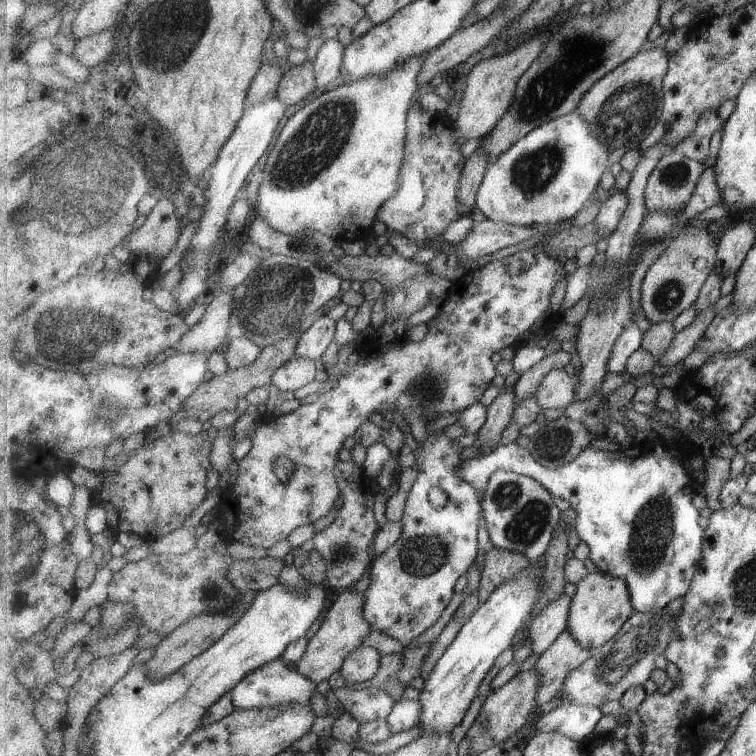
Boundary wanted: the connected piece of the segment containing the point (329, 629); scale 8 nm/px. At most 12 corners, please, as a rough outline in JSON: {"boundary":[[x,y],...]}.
{"boundary":[[365,592],[331,604],[295,669],[315,684],[340,672],[374,630]]}

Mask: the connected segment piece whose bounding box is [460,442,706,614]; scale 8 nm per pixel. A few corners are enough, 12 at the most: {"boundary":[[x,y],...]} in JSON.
{"boundary":[[500,444],[467,460],[538,480],[577,510],[601,572],[634,610],[684,597],[706,530],[680,450],[586,448],[541,466]]}

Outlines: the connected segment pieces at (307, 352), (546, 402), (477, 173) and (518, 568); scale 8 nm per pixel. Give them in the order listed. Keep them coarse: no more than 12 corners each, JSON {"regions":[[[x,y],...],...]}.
{"regions":[[[326,313],[303,332],[296,355],[317,360],[336,338]],[[552,370],[536,392],[542,409],[575,402],[576,380]],[[481,146],[466,160],[458,196],[467,216],[492,161]],[[489,545],[480,584],[487,602],[501,584],[532,562],[522,553]]]}

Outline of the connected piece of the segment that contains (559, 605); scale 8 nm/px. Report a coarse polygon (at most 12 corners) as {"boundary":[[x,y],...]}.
{"boundary":[[563,593],[528,627],[543,655],[568,630],[572,596]]}

